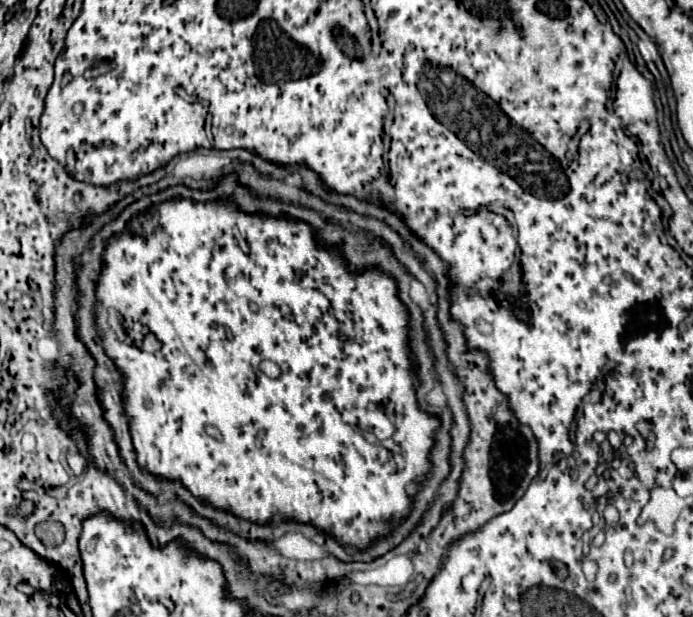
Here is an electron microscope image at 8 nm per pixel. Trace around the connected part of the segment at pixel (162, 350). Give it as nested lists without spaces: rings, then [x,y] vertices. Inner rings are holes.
[[[174,199],[158,205],[156,217],[158,217],[158,227],[150,235],[142,235],[140,231],[134,233],[134,229],[128,229],[120,237],[108,241],[104,253],[102,277],[96,291],[98,295],[96,317],[98,317],[98,333],[102,345],[126,375],[126,387],[124,387],[126,413],[132,417],[132,441],[140,467],[154,475],[182,479],[182,483],[198,499],[208,501],[218,509],[230,509],[238,517],[256,523],[266,523],[272,521],[274,515],[282,515],[284,519],[314,523],[318,529],[334,533],[334,537],[346,545],[366,547],[374,537],[386,533],[388,529],[386,525],[400,521],[408,513],[410,505],[408,505],[406,485],[422,481],[422,477],[428,473],[430,469],[428,451],[434,445],[432,435],[440,425],[436,417],[420,411],[418,403],[414,403],[416,397],[414,389],[418,385],[418,379],[414,375],[414,367],[408,359],[408,349],[406,349],[408,313],[402,301],[398,299],[398,287],[394,279],[380,269],[370,269],[364,275],[352,275],[346,271],[344,257],[336,249],[324,249],[314,241],[314,233],[310,225],[302,221],[248,215],[238,211],[238,207],[232,201],[194,203],[190,199]],[[248,303],[254,303],[258,311],[252,311]],[[340,333],[344,335],[344,339],[338,337]],[[264,359],[270,359],[280,367],[282,373],[278,379],[270,379],[260,371],[258,365]],[[392,387],[410,389],[408,399],[404,399],[404,415],[400,415],[400,419],[392,419],[392,415],[388,415],[388,411],[380,407],[380,403],[392,401],[392,397],[386,395],[386,389]],[[208,425],[220,431],[220,439],[212,437],[206,431]],[[388,467],[396,467],[394,477],[398,481],[400,490],[395,492],[388,492]]]

